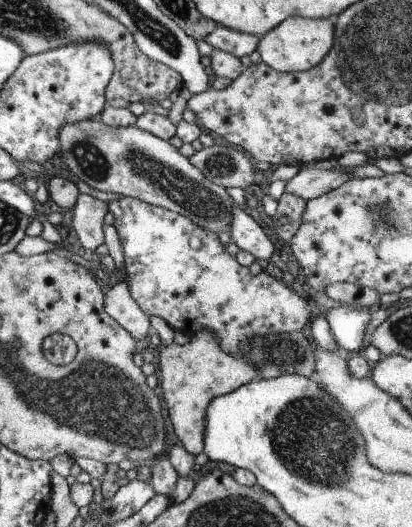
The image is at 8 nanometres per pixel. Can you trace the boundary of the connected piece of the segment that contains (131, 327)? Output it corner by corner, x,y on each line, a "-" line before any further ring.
125,281
114,284
112,288
104,288
104,310
135,341
144,340
151,333
150,317
144,314
130,296

